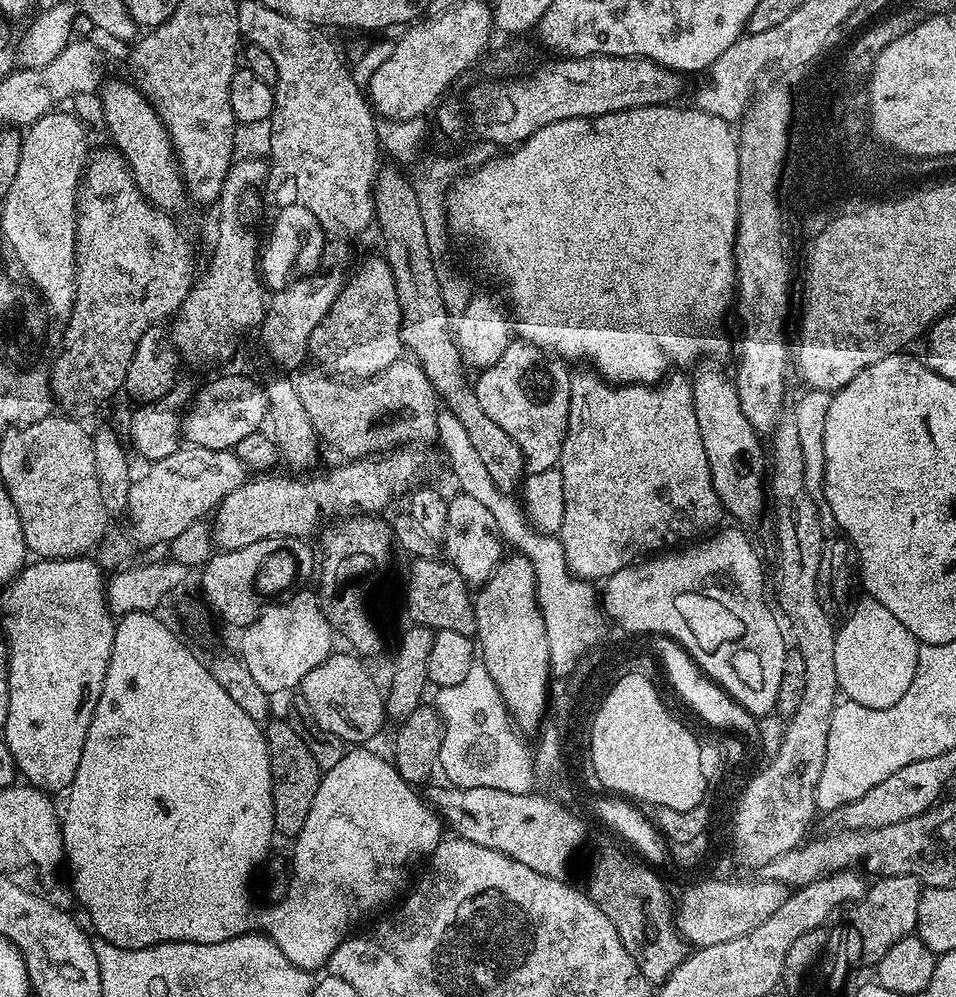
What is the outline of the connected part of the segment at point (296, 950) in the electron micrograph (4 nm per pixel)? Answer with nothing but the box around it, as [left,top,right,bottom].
[259,746,442,974]

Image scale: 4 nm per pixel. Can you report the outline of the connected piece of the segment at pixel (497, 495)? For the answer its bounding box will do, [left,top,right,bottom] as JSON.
[436,408,524,551]

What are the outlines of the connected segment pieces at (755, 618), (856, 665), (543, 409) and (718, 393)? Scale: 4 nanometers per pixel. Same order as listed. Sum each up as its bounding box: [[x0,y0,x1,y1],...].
[[602,527,788,718],[834,598,920,710],[474,339,573,472],[691,358,766,522]]

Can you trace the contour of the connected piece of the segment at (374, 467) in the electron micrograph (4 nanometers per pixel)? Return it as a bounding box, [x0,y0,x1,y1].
[215,448,428,552]

